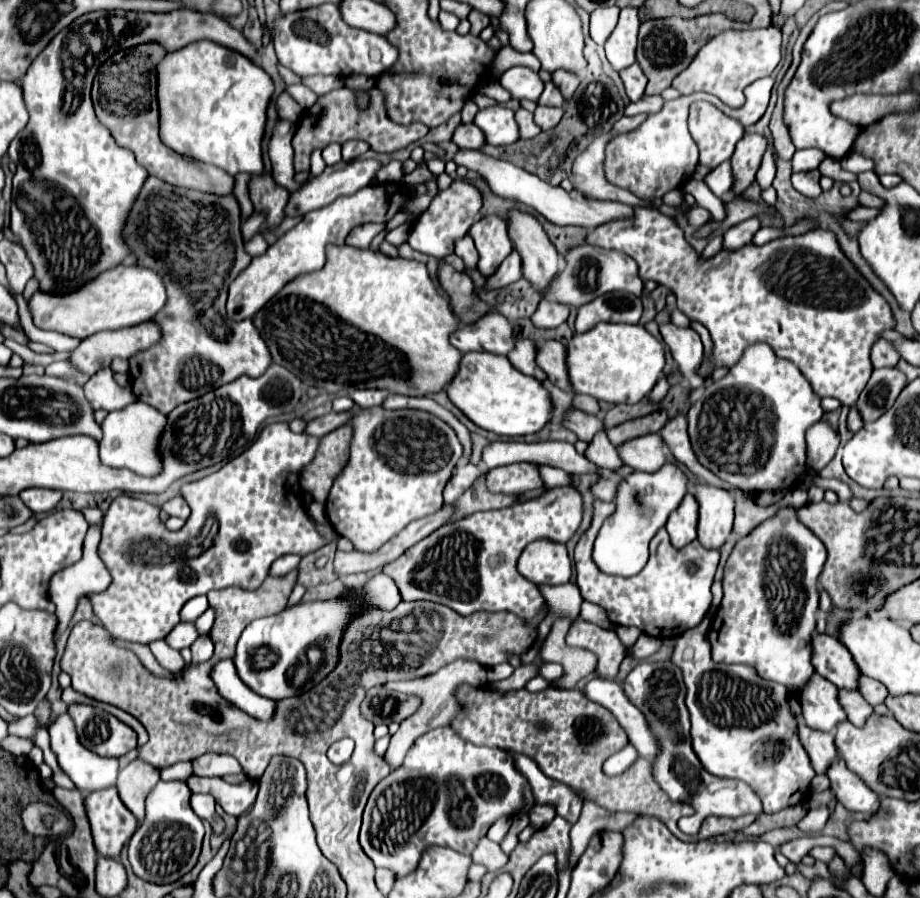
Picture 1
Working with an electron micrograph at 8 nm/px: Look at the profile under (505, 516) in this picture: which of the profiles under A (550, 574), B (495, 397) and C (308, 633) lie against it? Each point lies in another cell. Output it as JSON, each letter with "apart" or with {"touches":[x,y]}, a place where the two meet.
{"A":{"touches":[522,551]},"B":"apart","C":{"touches":[394,583]}}

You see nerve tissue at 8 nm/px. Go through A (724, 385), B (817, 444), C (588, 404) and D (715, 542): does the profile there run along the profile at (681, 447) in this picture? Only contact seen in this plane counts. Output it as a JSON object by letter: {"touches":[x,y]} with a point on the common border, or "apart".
{"A":{"touches":[692,447]},"B":"apart","C":"apart","D":{"touches":[705,483]}}

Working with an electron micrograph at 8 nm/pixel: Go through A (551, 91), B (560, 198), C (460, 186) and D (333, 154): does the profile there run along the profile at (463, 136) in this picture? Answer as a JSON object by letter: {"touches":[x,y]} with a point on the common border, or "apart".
{"A":"apart","B":{"touches":[469,149]},"C":"apart","D":"apart"}

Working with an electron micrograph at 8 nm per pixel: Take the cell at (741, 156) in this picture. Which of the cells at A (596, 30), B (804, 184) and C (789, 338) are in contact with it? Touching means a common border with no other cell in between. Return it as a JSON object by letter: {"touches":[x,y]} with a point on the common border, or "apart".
{"A":"apart","B":"apart","C":"apart"}

